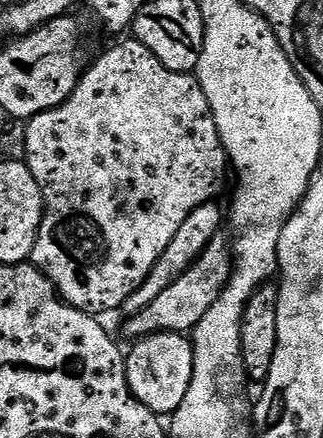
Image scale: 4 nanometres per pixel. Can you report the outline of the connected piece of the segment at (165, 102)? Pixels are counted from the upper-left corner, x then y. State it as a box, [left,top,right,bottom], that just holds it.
[26,39,230,315]

